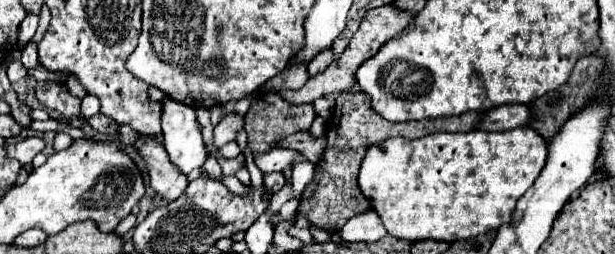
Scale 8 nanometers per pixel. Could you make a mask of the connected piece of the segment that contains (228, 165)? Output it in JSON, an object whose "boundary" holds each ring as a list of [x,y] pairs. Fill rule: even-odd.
{"boundary":[[[214,151],[212,153],[218,161],[220,161],[220,165],[222,165],[222,171],[224,171],[224,175],[234,175],[236,173],[236,169],[240,169],[240,167],[244,167],[246,163],[244,163],[244,157],[242,155],[238,155],[236,159],[224,159],[218,151]]]}

